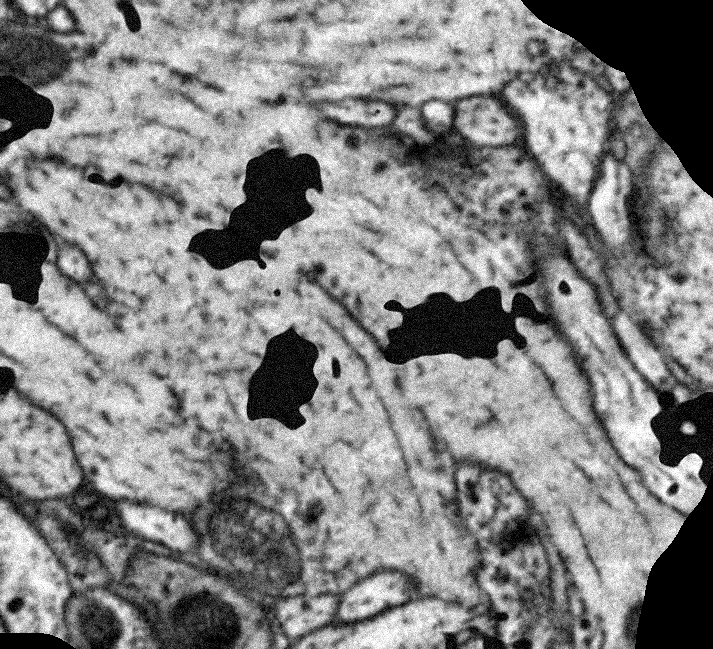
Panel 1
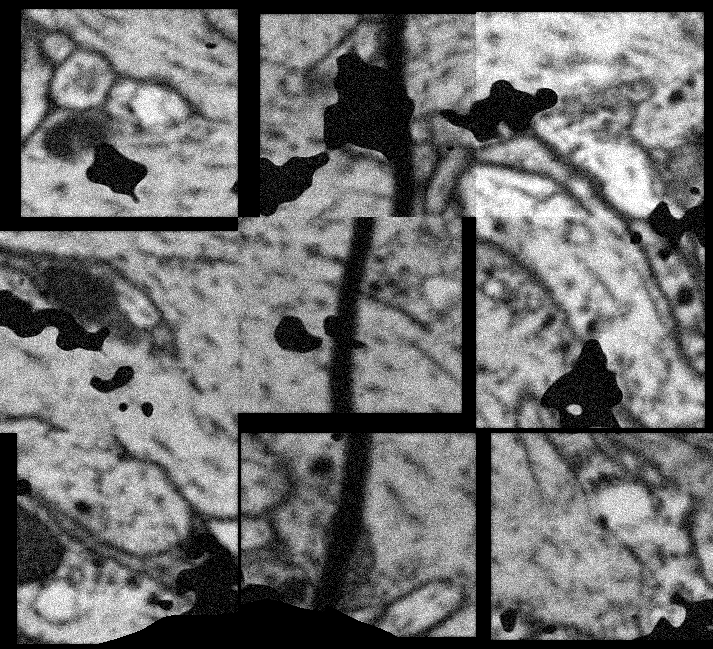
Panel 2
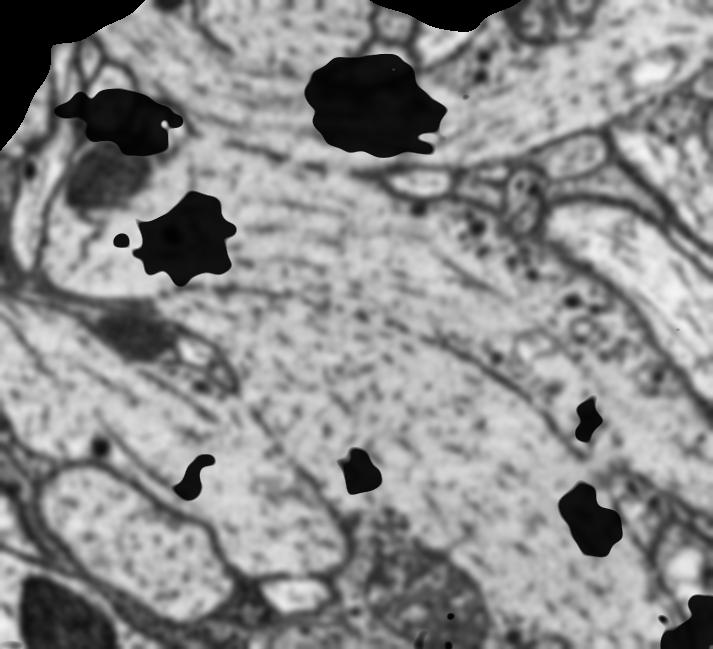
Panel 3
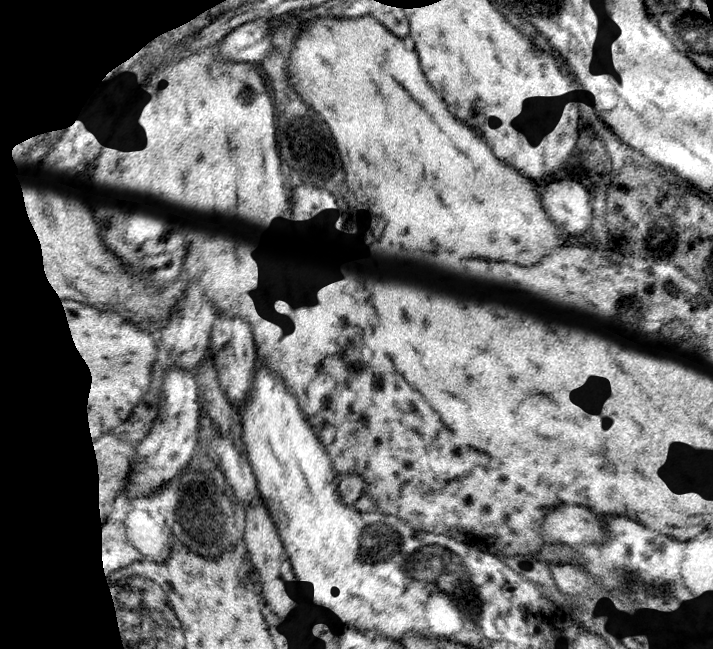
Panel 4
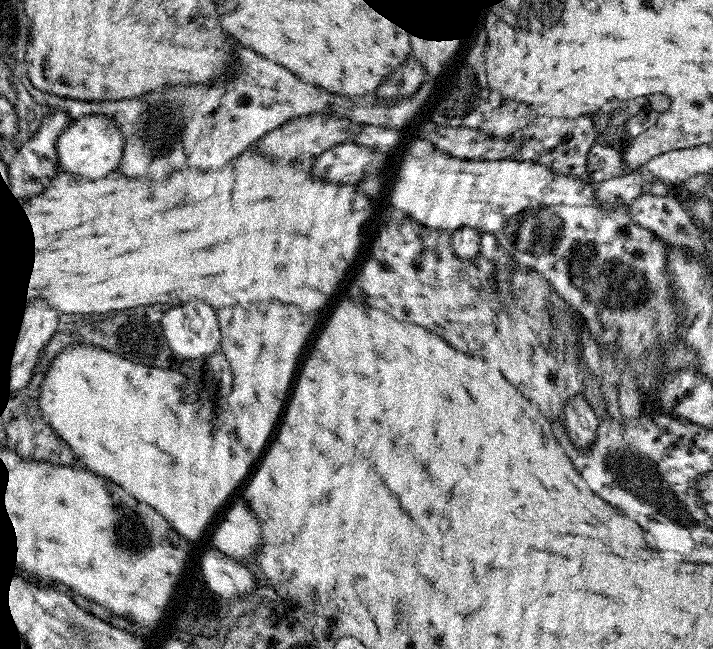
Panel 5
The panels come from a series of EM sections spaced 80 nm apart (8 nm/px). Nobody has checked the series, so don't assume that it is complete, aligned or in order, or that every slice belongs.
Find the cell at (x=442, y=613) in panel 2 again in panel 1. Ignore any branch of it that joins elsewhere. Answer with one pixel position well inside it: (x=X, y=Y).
(x=384, y=590)

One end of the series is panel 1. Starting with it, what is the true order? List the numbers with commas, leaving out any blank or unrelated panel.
1, 3, 2, 4, 5

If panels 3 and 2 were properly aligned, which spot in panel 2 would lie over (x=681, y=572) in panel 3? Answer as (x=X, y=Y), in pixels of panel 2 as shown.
(x=619, y=514)

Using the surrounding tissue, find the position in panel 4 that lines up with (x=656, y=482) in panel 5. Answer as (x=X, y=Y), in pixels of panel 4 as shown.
(x=632, y=592)

